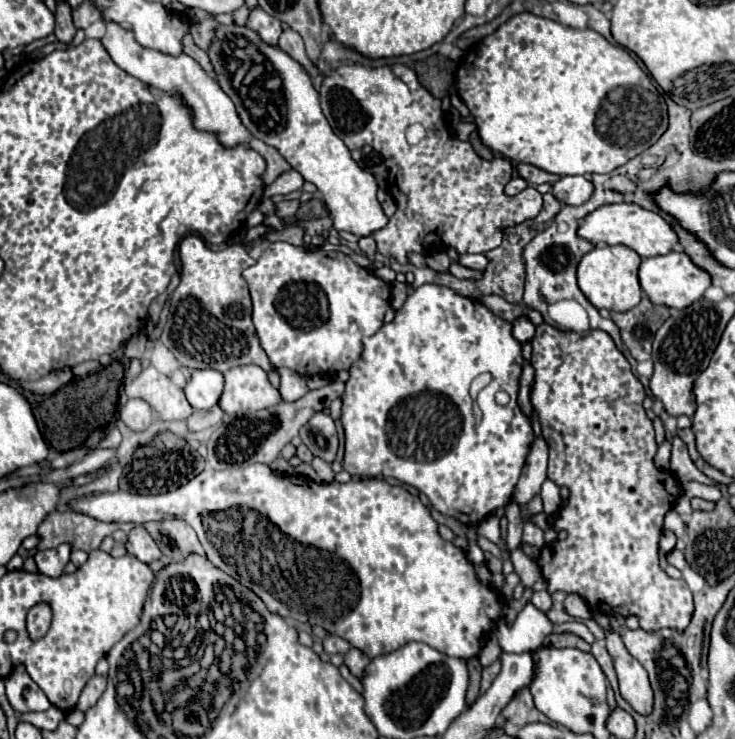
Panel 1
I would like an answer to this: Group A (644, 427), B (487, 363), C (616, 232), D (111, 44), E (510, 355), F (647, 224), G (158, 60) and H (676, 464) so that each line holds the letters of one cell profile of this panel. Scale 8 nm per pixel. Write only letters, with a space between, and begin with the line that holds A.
A
B E
C F
D G
H

